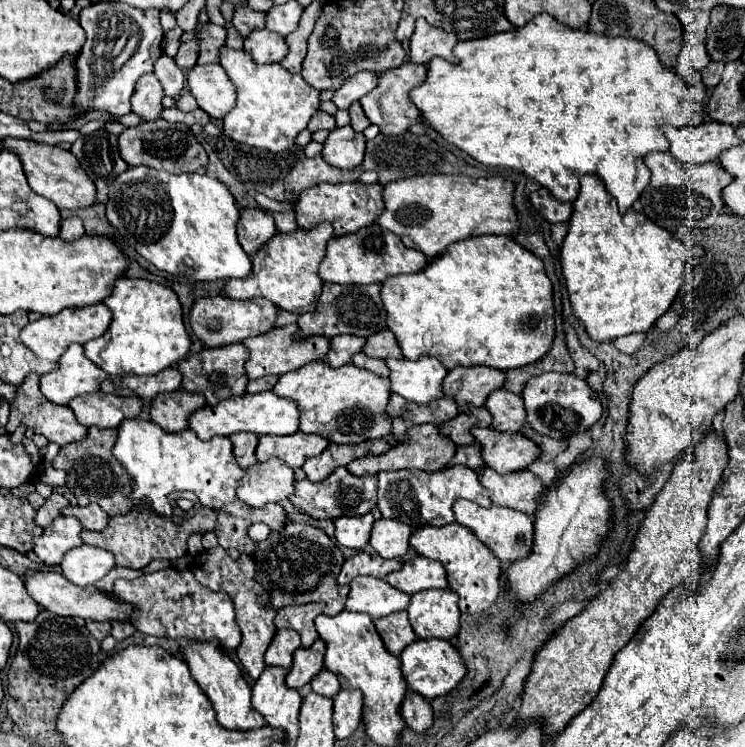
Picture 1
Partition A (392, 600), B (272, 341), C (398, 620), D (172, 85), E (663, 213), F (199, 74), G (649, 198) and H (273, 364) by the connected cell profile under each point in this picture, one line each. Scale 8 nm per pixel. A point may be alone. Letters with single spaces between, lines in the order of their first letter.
A
B H
C
D
E G
F

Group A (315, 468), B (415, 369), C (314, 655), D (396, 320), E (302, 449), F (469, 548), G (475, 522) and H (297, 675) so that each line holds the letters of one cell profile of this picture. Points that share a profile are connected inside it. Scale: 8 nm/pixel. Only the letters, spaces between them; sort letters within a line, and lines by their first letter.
A
B
C H
D
E
F
G

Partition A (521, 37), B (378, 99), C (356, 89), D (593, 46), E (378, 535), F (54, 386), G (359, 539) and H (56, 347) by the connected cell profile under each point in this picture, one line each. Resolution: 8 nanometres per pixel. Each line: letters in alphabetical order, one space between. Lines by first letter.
A D
B
C
E
F
G
H

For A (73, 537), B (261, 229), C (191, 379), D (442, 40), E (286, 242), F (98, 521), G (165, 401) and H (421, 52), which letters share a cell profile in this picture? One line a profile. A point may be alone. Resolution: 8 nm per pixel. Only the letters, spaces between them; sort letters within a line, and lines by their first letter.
A
B
C
D H
E
F
G

